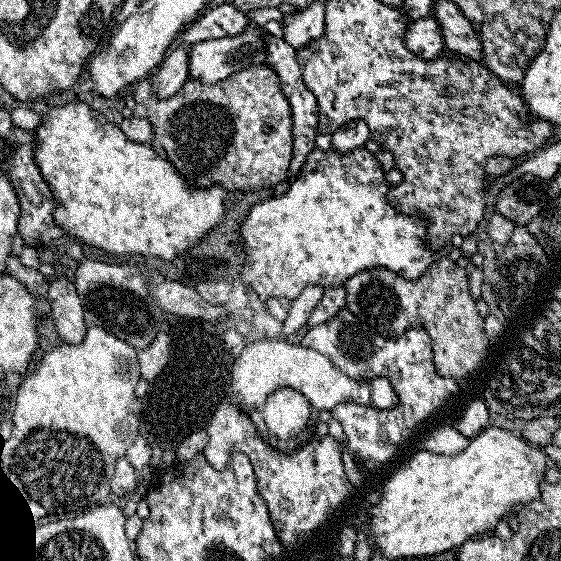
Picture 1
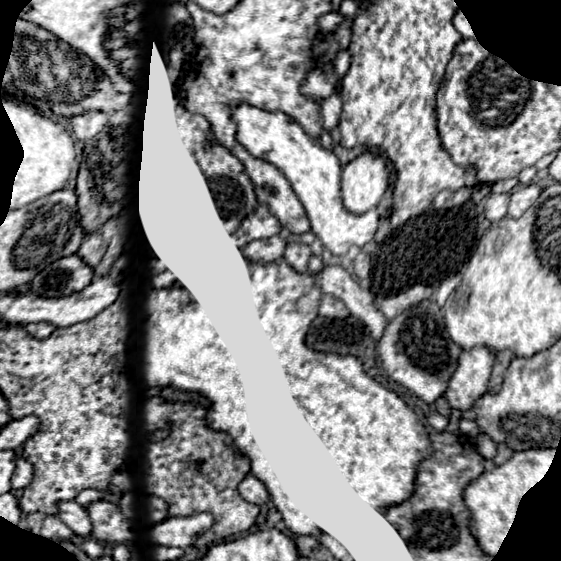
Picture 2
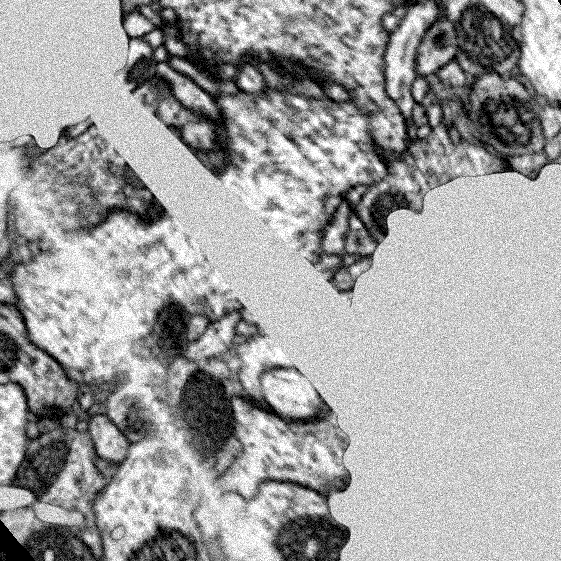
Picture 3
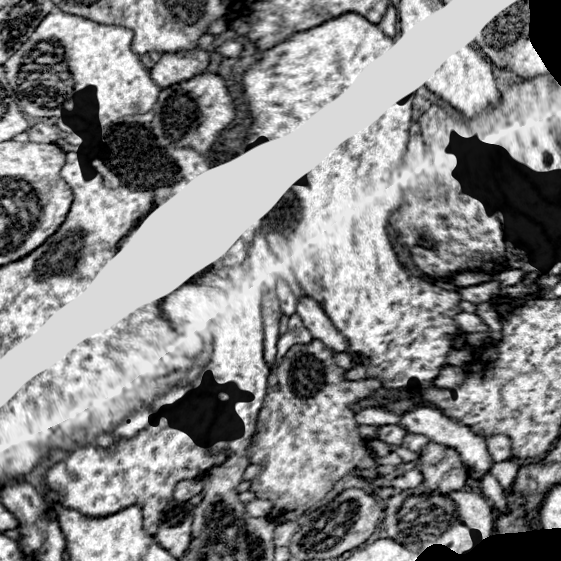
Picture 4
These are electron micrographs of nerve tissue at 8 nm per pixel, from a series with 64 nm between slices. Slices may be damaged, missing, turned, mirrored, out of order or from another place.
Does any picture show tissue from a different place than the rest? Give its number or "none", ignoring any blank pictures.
none

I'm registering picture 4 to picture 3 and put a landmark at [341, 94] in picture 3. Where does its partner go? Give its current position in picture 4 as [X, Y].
[443, 374]

